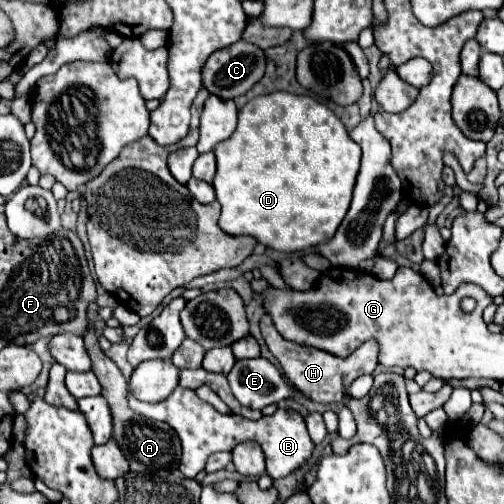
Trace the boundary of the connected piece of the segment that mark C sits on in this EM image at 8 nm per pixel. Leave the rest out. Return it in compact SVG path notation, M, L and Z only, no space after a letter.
M238 40L236 44L222 48L220 52L212 54L204 68L202 68L202 86L210 92L216 94L220 98L236 98L240 94L246 94L262 76L266 70L266 58L264 52L260 48L256 48L254 44L248 44L244 40Z

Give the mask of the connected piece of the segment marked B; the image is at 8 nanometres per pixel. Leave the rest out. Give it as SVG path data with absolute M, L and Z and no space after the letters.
M178 386L166 400L148 404L136 400L132 394L128 394L130 408L138 414L150 418L150 420L162 420L170 424L180 440L182 440L182 460L180 460L180 472L186 478L194 478L200 470L206 468L206 460L214 452L232 450L236 444L252 440L262 446L262 452L266 456L266 472L272 478L286 478L288 474L296 472L302 464L308 462L308 458L314 452L314 444L308 436L304 418L296 410L282 410L278 408L272 416L262 416L262 420L248 420L244 416L236 414L220 414L210 404L202 402L194 390Z

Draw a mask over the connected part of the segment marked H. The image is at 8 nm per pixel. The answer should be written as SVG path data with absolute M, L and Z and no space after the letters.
M266 314L260 320L260 330L262 330L262 336L264 336L264 342L266 342L268 350L280 362L280 366L284 370L284 376L292 382L292 386L298 388L310 400L320 402L320 404L340 404L344 398L348 398L348 394L346 394L348 386L358 376L372 374L376 364L378 364L378 344L376 344L376 340L364 342L348 358L338 358L338 356L332 356L330 352L318 350L318 348L306 348L306 346L298 346L294 342L286 342L280 336L280 332L276 332L276 326L272 324L272 318L266 316Z

